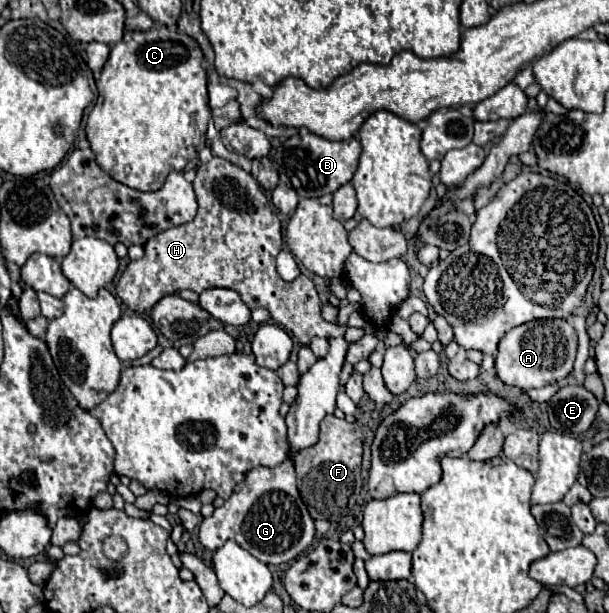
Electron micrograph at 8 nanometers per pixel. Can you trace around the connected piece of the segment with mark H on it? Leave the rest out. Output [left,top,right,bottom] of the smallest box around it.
[116,157,370,345]

